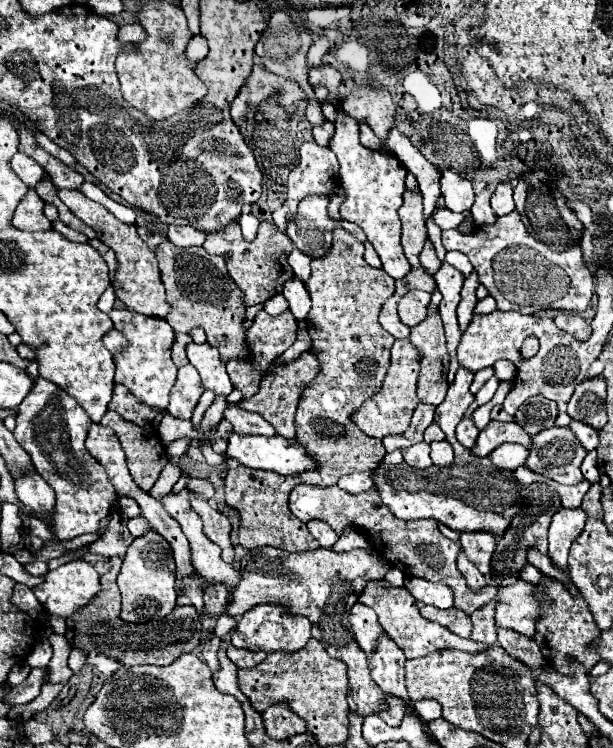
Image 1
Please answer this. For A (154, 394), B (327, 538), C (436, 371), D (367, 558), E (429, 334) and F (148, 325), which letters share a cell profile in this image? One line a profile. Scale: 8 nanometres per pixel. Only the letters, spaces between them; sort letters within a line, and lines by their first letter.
A F
B
C E
D

